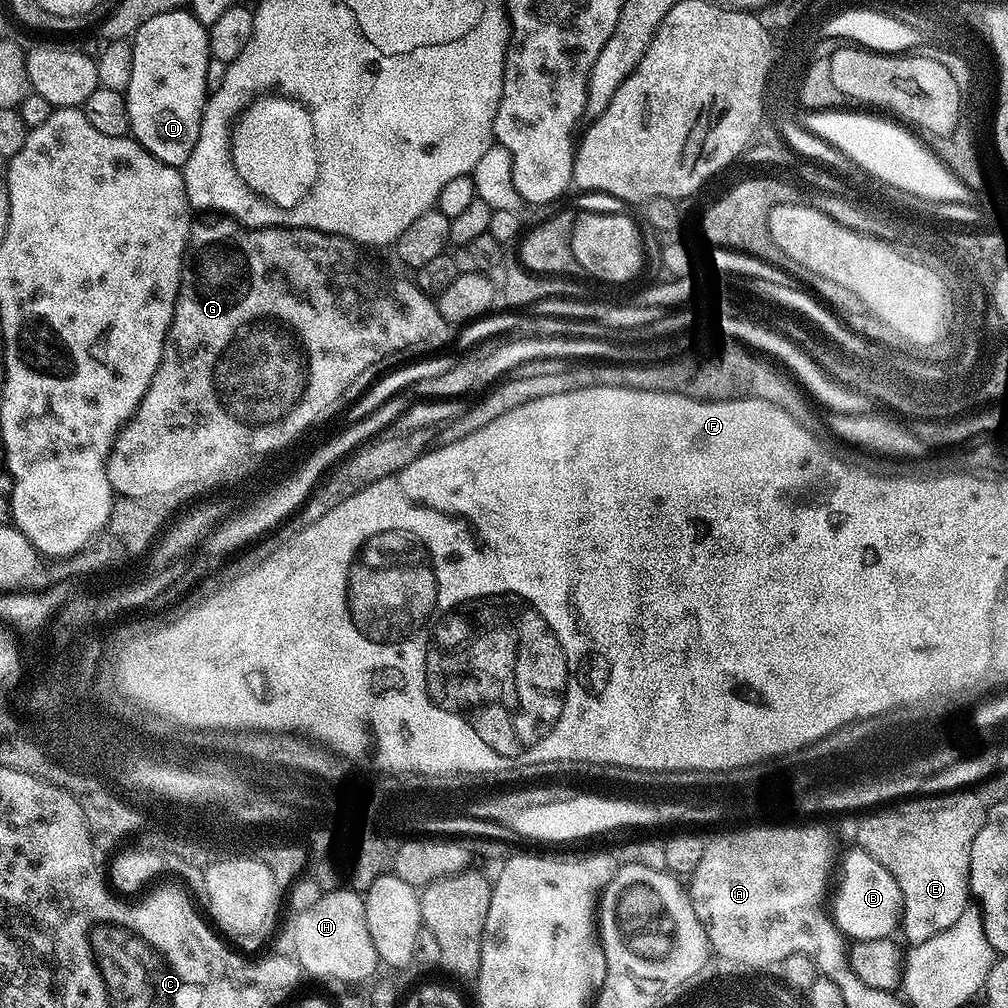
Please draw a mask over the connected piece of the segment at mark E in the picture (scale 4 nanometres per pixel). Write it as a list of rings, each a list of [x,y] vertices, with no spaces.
[[[972,790],[945,792],[942,796],[918,796],[909,798],[891,806],[881,807],[871,814],[856,828],[855,843],[863,848],[874,862],[878,862],[898,882],[898,890],[904,896],[902,913],[902,933],[915,946],[934,938],[944,932],[970,906],[968,879],[970,878],[970,850],[974,846],[974,838],[978,830],[982,830],[986,811],[974,799]]]

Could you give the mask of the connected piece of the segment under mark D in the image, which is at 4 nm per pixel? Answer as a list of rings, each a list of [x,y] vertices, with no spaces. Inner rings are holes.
[[[177,10],[150,18],[130,40],[134,54],[134,68],[126,93],[131,135],[147,152],[162,162],[183,169],[198,142],[200,123],[209,90],[206,86],[208,55],[208,29],[194,18],[191,11]]]

